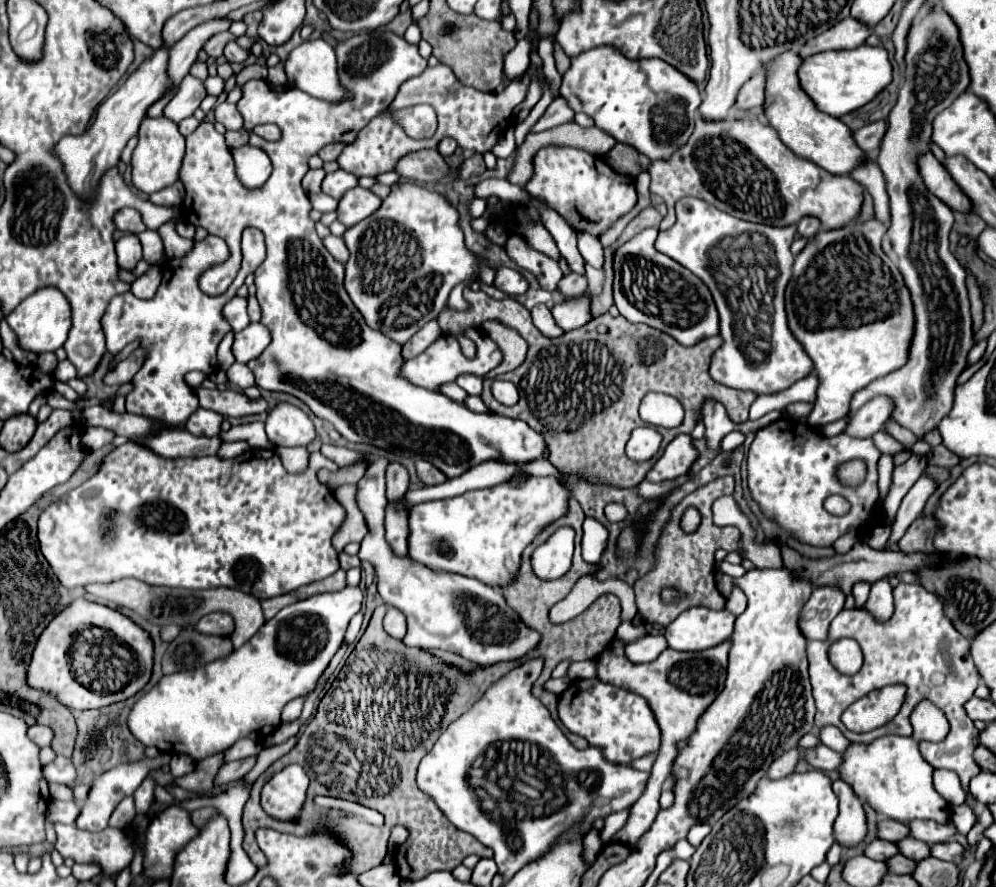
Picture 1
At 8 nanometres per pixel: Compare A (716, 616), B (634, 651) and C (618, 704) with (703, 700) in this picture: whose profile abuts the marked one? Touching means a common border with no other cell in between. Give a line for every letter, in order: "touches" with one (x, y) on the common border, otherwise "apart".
A: touches (702, 649)
B: touches (636, 663)
C: touches (645, 699)

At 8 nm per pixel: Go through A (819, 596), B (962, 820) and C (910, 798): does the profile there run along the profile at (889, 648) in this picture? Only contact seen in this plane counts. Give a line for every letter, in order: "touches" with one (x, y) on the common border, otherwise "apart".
A: touches (828, 628)
B: touches (970, 807)
C: touches (881, 736)

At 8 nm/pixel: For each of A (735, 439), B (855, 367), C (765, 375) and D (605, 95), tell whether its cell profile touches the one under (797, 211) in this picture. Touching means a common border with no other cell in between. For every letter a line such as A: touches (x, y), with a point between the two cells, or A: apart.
A: apart
B: touches (838, 227)
C: touches (721, 211)
D: touches (681, 146)

